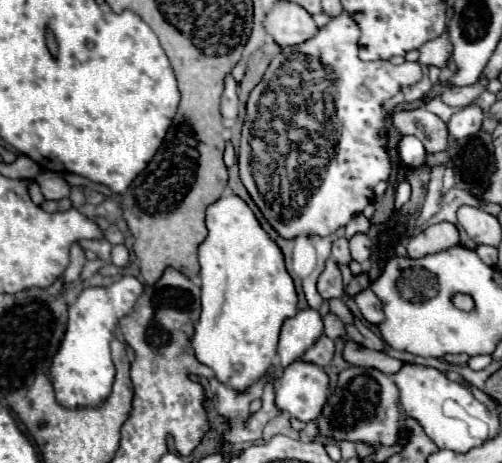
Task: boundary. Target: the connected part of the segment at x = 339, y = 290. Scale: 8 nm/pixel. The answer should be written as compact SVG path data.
M328 258L326 260L326 268L318 278L318 292L324 300L330 298L342 298L344 296L344 284L342 284L342 276L340 276L340 268L338 264Z

